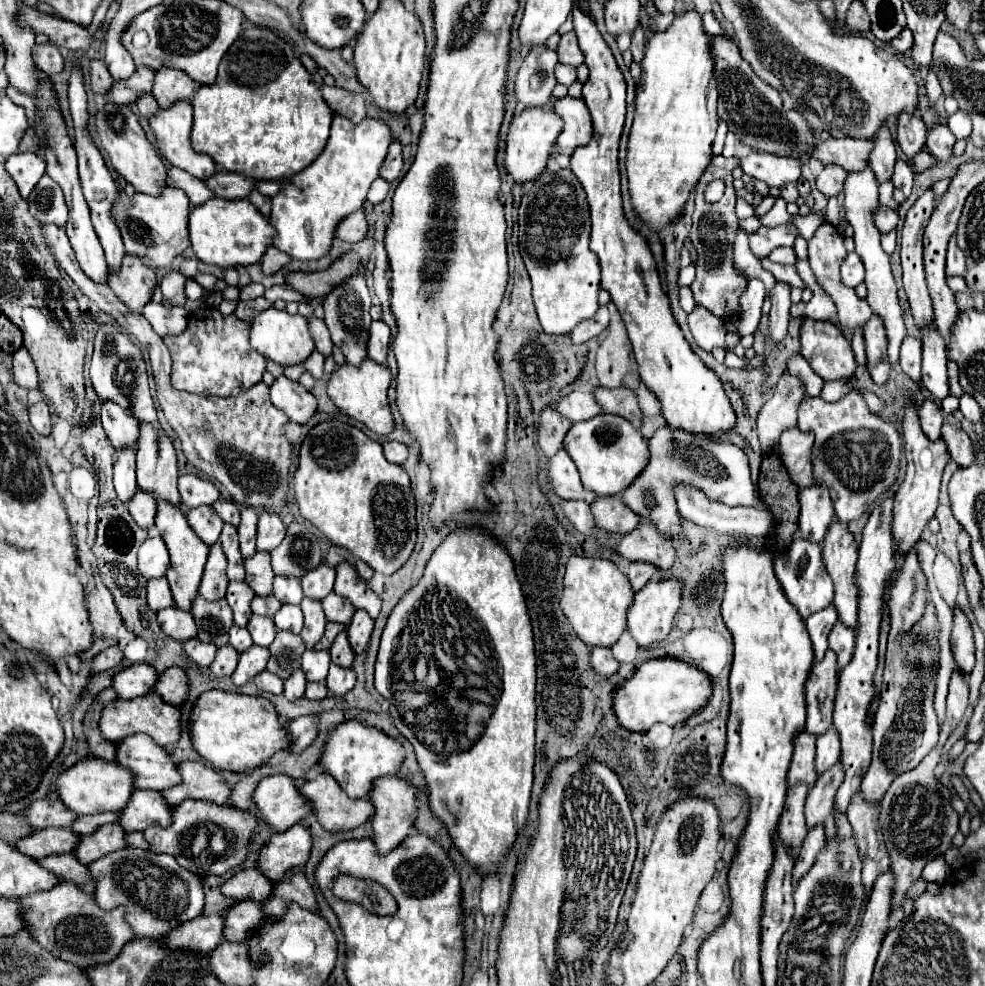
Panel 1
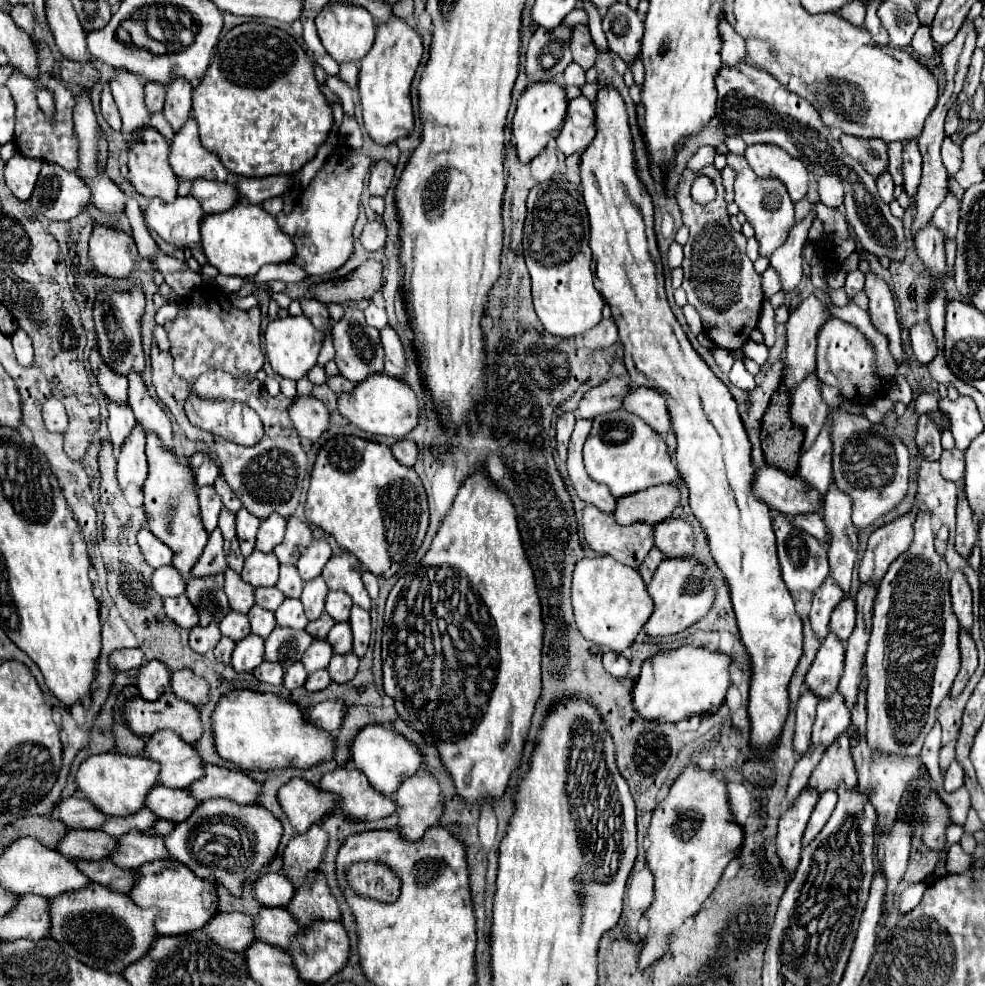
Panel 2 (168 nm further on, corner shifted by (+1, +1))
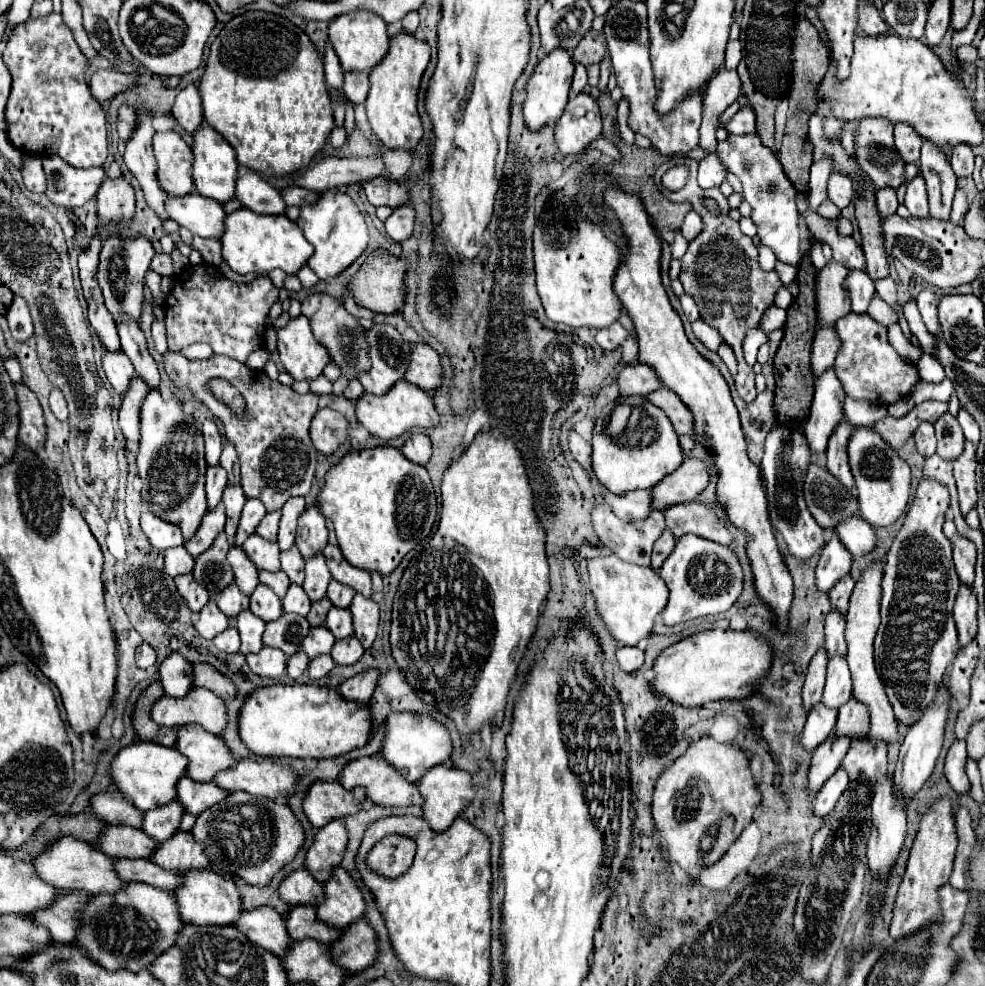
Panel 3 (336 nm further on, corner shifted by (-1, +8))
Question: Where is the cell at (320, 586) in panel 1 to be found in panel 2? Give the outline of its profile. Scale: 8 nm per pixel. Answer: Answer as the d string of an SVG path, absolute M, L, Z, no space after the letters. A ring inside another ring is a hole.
M313 541L299 557L297 569L303 581L311 581L321 575L325 563L331 559L331 547L325 541Z

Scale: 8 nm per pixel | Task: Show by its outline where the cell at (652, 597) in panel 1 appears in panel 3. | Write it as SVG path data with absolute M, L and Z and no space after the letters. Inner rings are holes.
M687 534L677 540L675 550L659 570L669 588L669 602L661 612L665 624L673 626L701 616L727 612L743 592L743 568L729 546Z

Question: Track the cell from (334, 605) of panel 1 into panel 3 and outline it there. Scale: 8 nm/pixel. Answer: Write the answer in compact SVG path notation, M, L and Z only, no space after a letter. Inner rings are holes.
M331 580L329 588L327 588L327 596L333 602L333 606L349 608L349 604L351 604L351 600L355 596L355 590L351 590L349 586L345 586L345 584L337 582L337 580Z

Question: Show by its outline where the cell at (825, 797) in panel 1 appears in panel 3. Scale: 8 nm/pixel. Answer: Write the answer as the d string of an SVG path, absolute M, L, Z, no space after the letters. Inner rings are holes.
M851 696L851 702L839 708L835 730L837 736L853 736L853 738L857 738L861 732L867 732L867 708L863 706L863 702L855 702L855 698Z

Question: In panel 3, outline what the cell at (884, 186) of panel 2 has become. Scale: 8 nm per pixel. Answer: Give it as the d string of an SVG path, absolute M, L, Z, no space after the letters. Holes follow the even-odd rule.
M881 188L877 190L877 208L879 208L879 214L887 214L887 218L891 214L897 212L897 196L895 196L895 190L891 188Z

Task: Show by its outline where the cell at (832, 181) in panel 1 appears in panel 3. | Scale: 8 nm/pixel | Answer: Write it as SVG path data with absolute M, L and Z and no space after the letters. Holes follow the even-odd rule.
M833 172L831 178L829 178L827 192L829 192L829 200L831 200L837 208L841 208L841 210L853 202L853 182L851 182L851 178L847 178L845 174Z

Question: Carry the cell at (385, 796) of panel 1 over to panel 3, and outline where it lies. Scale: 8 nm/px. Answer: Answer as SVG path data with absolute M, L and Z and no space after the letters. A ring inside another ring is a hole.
M451 762L447 764L439 764L435 768L431 768L419 782L419 792L425 798L423 804L423 812L425 812L425 820L429 822L429 826L435 832L443 832L451 826L451 822L473 802L475 798L475 788L471 782L471 774L467 774L465 770L455 768Z

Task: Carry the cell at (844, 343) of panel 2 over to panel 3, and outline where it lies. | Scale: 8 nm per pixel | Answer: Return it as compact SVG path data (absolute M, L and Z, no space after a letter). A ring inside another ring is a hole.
M847 314L837 322L841 350L835 358L835 372L843 390L853 400L873 400L881 404L895 404L911 396L913 386L921 380L917 366L903 360L887 342L887 328L877 324L869 314Z

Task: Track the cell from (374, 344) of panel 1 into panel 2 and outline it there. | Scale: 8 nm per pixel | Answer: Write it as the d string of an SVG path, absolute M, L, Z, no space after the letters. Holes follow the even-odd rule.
M387 325L379 329L381 333L381 345L385 349L385 373L391 377L403 377L405 371L405 355L403 355L403 345L397 337L397 333Z

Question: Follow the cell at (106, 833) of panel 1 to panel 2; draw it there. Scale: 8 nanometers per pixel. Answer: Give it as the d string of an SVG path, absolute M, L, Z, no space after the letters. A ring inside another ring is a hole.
M129 831L123 833L117 839L117 845L109 859L115 865L121 865L121 869L137 869L139 865L147 861L157 861L157 859L167 859L169 853L165 851L163 837L161 835L151 835L151 833L141 833L141 831Z

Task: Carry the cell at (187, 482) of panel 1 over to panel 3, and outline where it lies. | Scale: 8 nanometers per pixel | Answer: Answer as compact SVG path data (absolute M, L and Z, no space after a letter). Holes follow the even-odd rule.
M213 420L203 422L203 436L205 436L205 460L209 466L219 464L219 454L223 448L223 438Z

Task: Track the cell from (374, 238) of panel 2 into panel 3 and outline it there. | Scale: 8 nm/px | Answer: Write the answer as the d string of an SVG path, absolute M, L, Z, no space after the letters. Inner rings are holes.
M409 204L393 210L389 220L385 222L387 234L397 242L407 240L413 234L413 226L415 226L415 208Z

